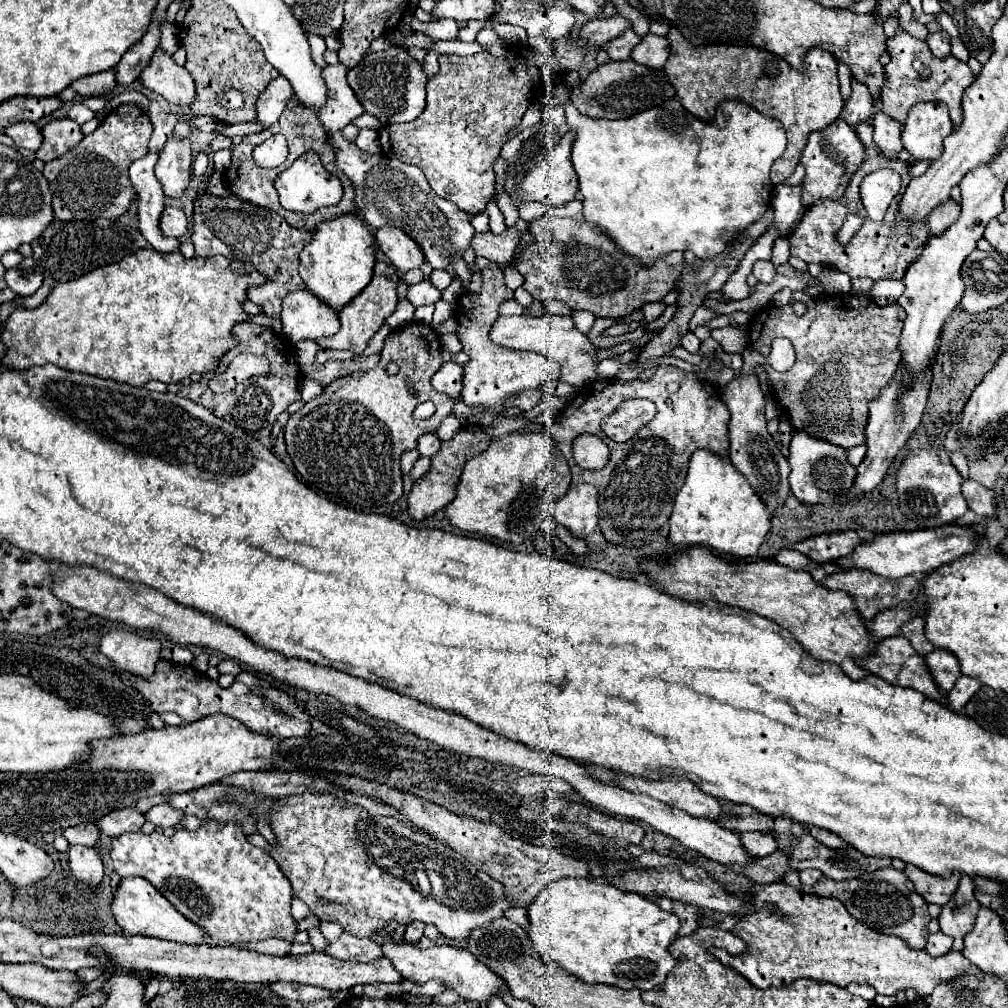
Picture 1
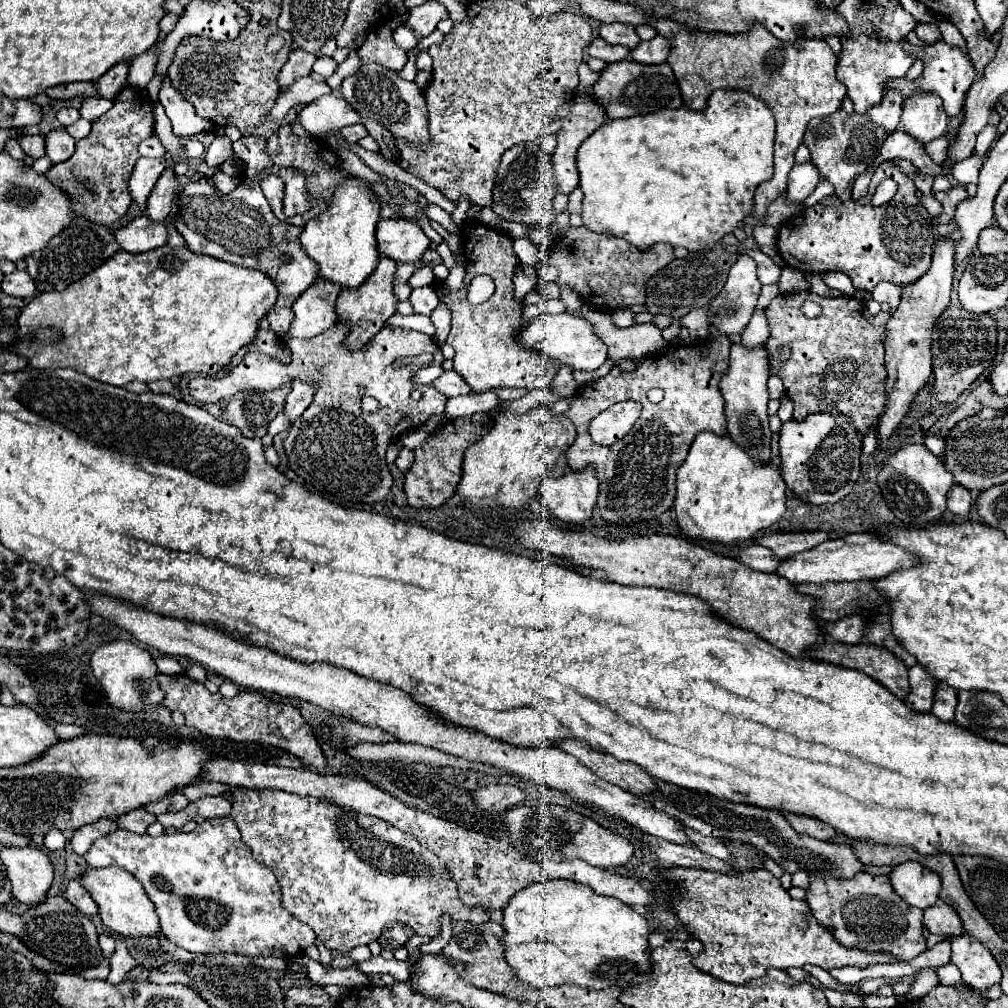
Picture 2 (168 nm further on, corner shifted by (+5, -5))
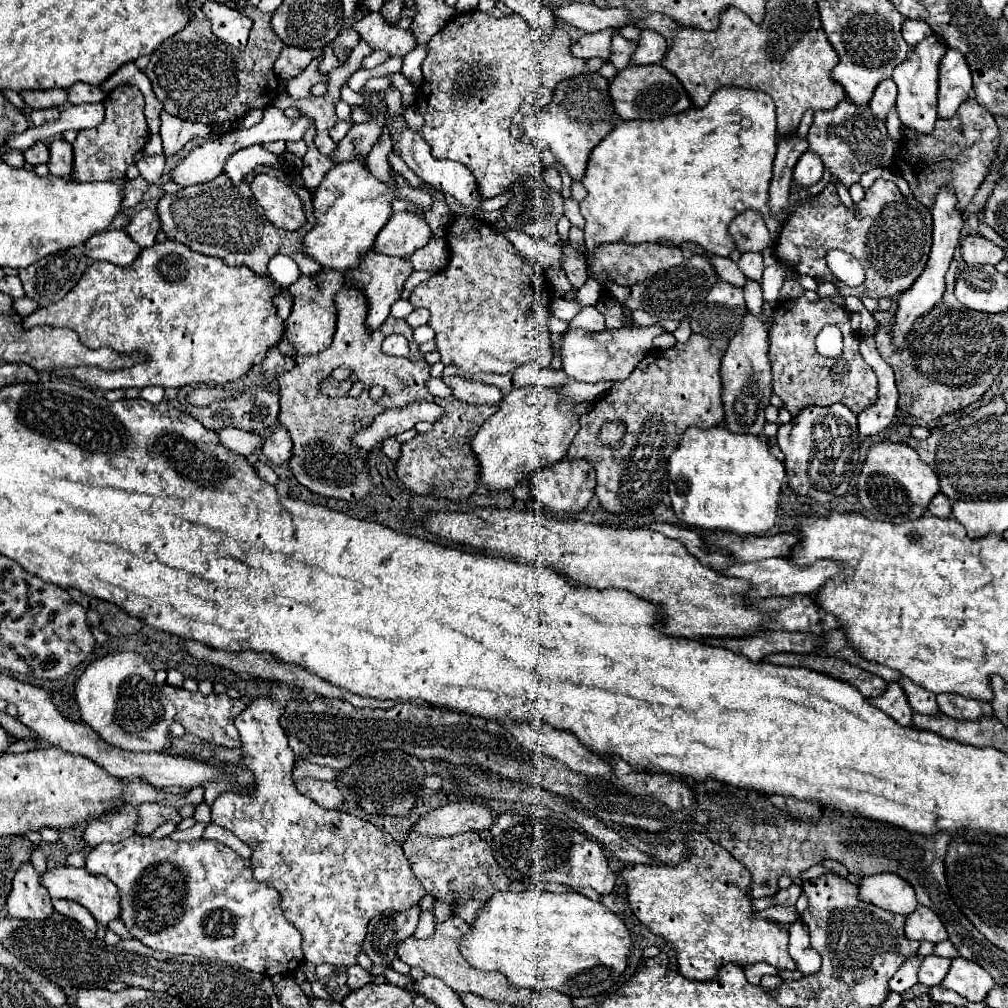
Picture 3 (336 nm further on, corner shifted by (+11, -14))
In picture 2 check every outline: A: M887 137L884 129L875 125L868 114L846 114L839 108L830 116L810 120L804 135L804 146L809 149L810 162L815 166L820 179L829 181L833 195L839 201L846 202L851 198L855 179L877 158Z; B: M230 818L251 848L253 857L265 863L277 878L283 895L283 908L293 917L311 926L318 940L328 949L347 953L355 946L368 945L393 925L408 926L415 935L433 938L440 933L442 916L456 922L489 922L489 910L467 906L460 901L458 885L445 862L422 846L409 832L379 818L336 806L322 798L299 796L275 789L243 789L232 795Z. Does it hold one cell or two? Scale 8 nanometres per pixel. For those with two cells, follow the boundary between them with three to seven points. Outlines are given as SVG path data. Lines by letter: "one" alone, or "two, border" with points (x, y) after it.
A: one
B: one

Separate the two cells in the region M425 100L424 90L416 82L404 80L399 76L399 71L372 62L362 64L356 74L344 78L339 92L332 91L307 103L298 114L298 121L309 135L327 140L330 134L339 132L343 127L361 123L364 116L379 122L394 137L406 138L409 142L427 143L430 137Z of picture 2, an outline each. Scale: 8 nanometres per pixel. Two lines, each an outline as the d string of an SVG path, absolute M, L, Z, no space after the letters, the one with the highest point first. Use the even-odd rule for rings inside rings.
M375 62L362 64L356 74L343 79L339 93L356 113L379 122L394 137L406 138L409 142L416 143L427 143L430 140L424 90L416 82L401 78L399 71L389 70Z
M338 91L324 94L306 105L307 106L298 114L298 121L309 135L316 136L318 139L327 140L330 134L336 131L339 132L343 127L351 126L351 124L358 124L363 121L363 116L361 116L360 113L356 113L356 110L352 109L349 102L347 102L345 97L340 95Z

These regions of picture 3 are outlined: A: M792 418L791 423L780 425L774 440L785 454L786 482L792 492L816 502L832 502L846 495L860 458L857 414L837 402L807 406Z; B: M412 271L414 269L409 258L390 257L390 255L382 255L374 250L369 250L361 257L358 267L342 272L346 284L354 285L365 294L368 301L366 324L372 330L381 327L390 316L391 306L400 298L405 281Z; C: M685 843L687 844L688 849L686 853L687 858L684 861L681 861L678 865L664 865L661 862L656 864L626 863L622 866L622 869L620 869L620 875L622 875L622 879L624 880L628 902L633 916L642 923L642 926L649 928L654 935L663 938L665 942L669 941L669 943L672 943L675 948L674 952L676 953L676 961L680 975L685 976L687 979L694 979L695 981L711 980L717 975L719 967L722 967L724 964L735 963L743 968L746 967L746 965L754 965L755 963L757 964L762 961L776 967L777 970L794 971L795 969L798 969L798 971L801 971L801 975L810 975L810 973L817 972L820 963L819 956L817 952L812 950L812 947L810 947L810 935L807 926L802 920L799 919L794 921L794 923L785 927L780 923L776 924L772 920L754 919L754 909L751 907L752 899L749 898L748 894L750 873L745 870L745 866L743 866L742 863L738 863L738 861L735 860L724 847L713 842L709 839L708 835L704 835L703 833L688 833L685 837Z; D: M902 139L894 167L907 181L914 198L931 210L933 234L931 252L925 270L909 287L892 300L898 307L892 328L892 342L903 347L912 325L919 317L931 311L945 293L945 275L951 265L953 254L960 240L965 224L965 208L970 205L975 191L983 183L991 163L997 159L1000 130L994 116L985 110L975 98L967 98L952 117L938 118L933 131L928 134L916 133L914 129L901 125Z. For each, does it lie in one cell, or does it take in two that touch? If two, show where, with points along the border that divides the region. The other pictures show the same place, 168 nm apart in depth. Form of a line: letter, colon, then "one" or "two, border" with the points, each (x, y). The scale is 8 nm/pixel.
A: one
B: one
C: two, border (786, 926), (789, 935), (787, 952), (797, 968)
D: two, border (930, 207), (936, 193), (943, 186), (948, 185), (956, 196), (956, 206), (963, 211)

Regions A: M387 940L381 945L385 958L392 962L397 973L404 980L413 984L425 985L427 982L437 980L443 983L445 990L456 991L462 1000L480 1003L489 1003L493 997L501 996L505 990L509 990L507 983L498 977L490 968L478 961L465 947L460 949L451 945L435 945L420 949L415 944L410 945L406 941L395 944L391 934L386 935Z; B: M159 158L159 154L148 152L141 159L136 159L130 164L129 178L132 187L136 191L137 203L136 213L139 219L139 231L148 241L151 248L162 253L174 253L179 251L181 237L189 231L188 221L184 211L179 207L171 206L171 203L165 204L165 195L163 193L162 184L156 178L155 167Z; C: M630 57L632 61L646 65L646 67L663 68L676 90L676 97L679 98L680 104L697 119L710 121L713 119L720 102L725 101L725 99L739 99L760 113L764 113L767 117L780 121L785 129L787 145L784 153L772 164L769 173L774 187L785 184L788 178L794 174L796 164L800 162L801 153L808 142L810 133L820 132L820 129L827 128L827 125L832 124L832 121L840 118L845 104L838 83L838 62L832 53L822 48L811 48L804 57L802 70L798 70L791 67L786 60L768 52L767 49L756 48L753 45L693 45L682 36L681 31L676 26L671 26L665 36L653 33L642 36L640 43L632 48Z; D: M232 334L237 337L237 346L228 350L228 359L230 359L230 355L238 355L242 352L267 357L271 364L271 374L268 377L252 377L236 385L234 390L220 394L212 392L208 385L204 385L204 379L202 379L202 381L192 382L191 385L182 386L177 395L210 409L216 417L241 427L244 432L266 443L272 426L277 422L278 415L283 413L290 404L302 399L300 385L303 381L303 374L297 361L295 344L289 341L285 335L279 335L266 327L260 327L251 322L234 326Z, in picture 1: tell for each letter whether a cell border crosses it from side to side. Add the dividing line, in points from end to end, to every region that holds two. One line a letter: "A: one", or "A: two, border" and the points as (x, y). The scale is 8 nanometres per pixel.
A: one
B: two, border (165, 204), (159, 215), (159, 230), (165, 236), (177, 239)
C: two, border (665, 36), (670, 50), (664, 67)
D: one

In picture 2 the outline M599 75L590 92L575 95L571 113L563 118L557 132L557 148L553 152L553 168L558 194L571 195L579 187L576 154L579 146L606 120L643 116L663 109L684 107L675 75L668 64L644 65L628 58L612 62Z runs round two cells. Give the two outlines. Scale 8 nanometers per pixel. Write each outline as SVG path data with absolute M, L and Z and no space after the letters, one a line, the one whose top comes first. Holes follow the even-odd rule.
M628 58L612 62L599 75L589 92L595 103L603 107L607 120L643 116L663 109L684 107L675 75L668 64L644 65Z
M582 92L575 95L575 104L571 113L563 118L561 128L557 132L557 148L553 152L553 168L555 168L555 179L557 180L558 194L571 195L579 187L579 174L576 170L576 154L579 146L593 131L606 122L603 107L595 103L589 92Z

